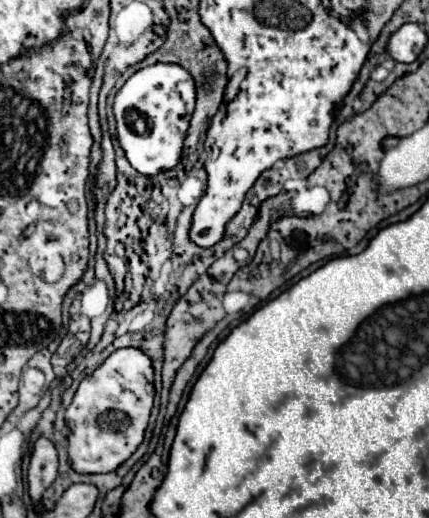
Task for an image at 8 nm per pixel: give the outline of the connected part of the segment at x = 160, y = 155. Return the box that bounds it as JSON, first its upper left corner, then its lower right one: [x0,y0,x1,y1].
[113,63,195,175]

